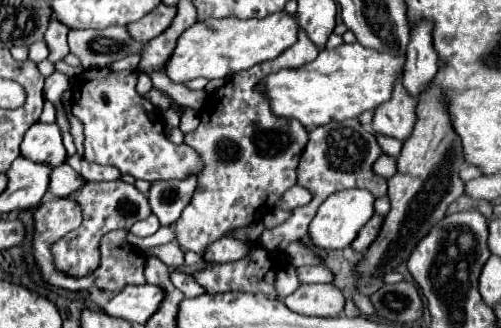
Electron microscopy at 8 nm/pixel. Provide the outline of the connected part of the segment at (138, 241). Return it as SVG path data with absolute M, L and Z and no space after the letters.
M161 226L156 233L145 238L135 237L130 231L127 233L127 241L129 241L129 244L137 249L141 249L142 251L150 247L167 244L175 240L175 232L168 226Z

